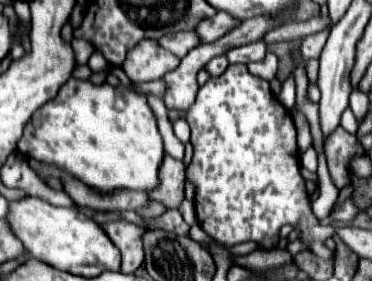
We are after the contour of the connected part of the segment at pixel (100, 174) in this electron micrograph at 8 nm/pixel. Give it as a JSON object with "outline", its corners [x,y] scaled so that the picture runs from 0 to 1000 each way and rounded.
{"outline":[[[185,281],[169,302],[169,317],[159,317],[148,352],[126,359],[126,374],[99,388],[99,402],[83,416],[83,431],[67,452],[67,473],[46,530],[67,559],[89,559],[126,587],[148,587],[153,601],[169,601],[175,616],[212,630],[212,644],[245,658],[245,673],[277,694],[298,694],[325,673],[384,680],[384,687],[422,673],[433,651],[427,601],[444,559],[438,488],[427,473],[422,423],[390,338],[368,338],[325,302],[320,310],[298,310],[288,295],[250,302],[239,288],[212,288],[212,281]]]}

